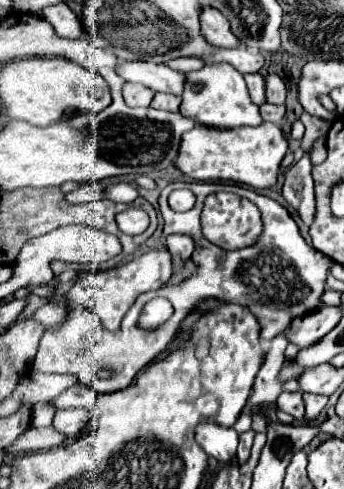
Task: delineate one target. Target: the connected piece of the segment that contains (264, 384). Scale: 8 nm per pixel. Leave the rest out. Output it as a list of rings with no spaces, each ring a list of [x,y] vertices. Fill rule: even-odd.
[[[276,336],[270,342],[270,350],[266,354],[266,360],[258,372],[254,381],[254,388],[250,395],[250,404],[252,406],[272,406],[276,404],[278,396],[282,394],[282,384],[278,382],[278,372],[284,364],[284,350],[288,346],[288,340],[284,340],[284,336]]]

